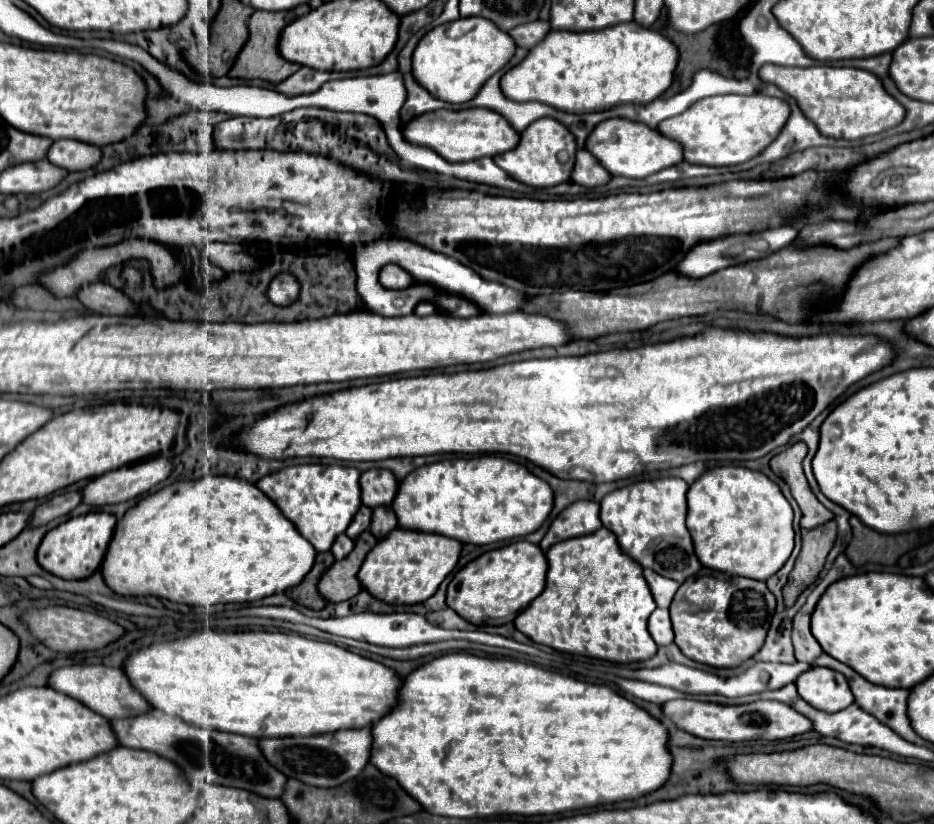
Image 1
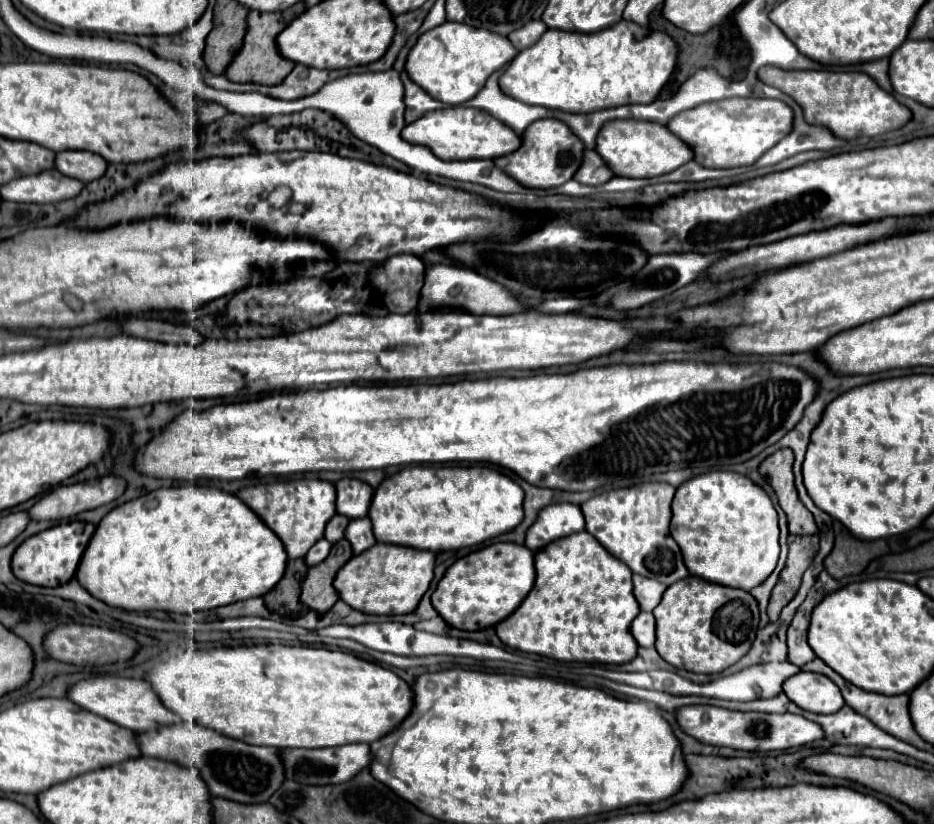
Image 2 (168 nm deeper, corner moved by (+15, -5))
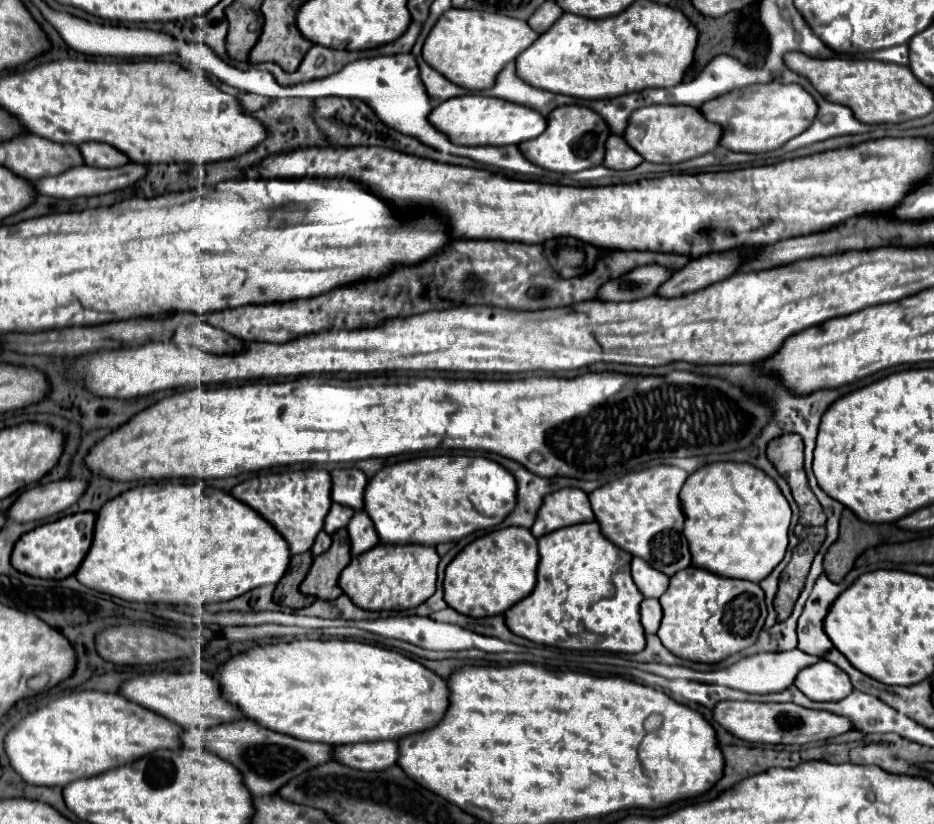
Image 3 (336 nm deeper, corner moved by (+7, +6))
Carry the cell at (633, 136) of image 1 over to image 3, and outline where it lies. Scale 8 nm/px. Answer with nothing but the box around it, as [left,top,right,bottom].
[626,106,724,164]

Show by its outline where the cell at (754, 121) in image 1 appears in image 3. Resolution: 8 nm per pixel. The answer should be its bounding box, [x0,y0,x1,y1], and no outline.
[700,84,818,152]

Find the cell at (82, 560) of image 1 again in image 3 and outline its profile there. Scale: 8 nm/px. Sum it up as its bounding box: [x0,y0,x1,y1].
[10,512,96,580]

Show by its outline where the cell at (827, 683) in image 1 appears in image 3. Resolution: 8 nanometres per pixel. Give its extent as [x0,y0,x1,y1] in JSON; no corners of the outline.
[796,660,852,700]

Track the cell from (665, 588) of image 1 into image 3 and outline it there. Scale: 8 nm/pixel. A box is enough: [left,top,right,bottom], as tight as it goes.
[632,558,668,598]

